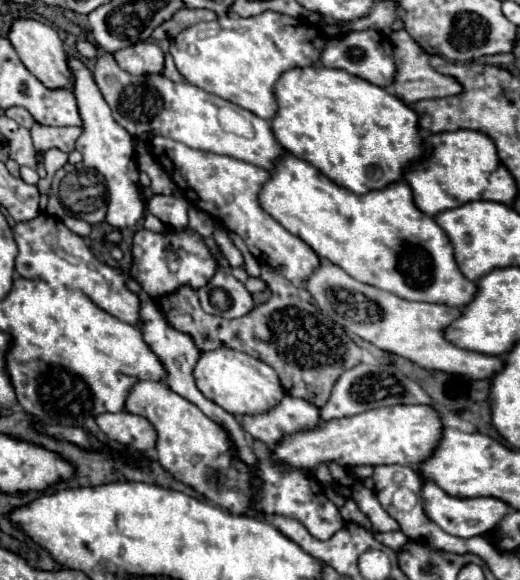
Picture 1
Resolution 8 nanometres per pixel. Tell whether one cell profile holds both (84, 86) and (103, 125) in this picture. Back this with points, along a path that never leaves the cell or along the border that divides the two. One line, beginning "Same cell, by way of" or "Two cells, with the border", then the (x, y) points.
Same cell, by way of (100, 113)

